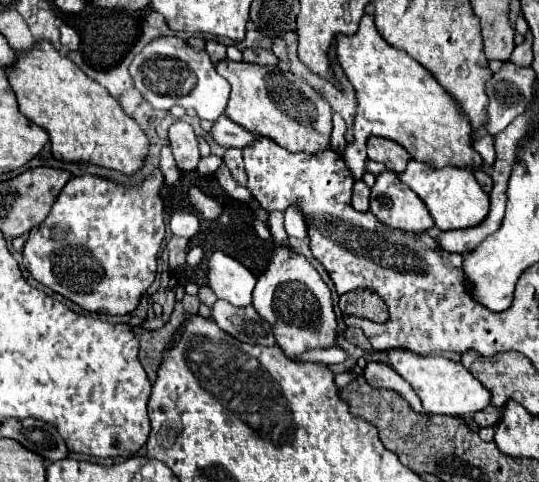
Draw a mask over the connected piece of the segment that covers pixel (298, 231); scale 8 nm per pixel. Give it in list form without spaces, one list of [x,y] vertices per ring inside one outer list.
[[[287,208],[283,212],[285,218],[285,230],[289,236],[295,238],[307,238],[307,226],[305,226],[305,216],[297,208]]]

